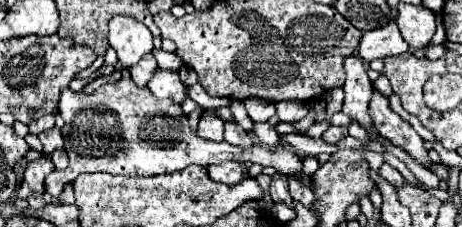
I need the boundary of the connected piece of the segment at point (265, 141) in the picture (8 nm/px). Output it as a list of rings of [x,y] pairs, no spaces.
[[[254,123],[252,135],[256,137],[258,143],[262,143],[262,145],[266,145],[266,147],[276,147],[276,145],[280,145],[280,137],[278,137],[278,133],[274,131],[274,127],[272,127],[270,123]]]

